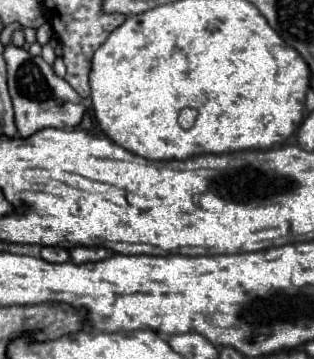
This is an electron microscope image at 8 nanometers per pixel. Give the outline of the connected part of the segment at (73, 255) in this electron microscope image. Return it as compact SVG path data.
M74 247L70 251L70 259L74 263L88 263L88 261L102 261L108 257L104 247Z

